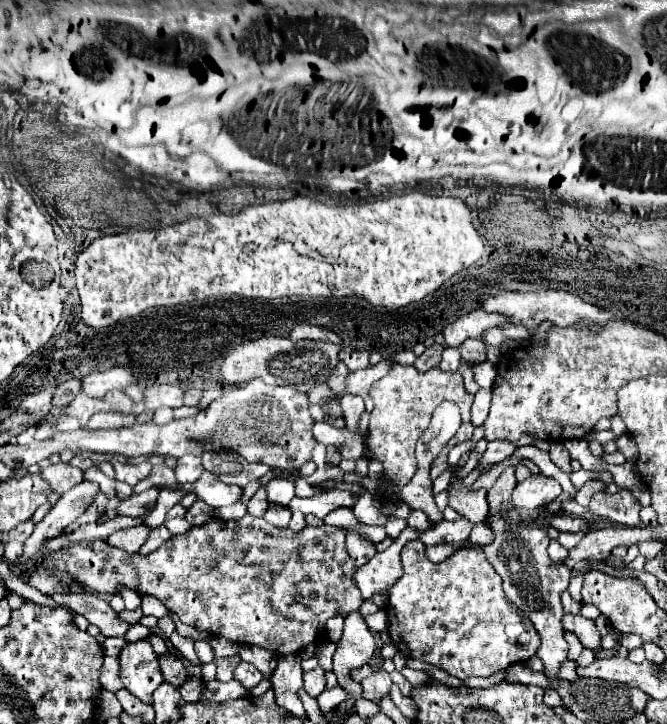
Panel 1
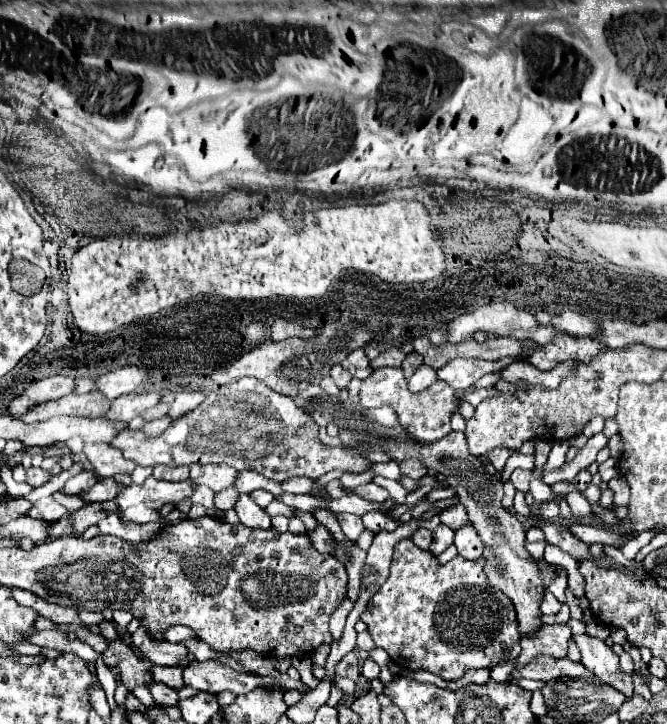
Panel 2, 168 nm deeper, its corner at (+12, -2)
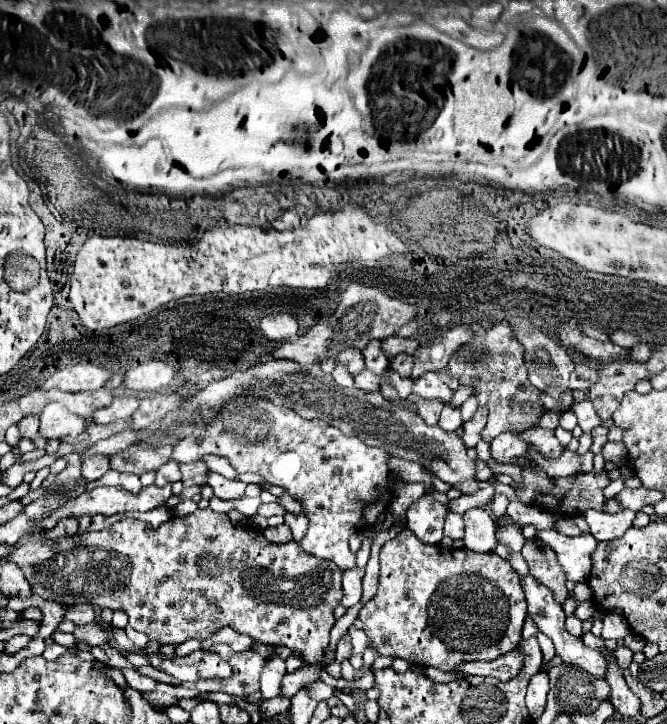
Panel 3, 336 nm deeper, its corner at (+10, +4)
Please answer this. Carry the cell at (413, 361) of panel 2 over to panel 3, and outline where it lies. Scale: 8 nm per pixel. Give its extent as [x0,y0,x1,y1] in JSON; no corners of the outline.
[390,355,414,377]

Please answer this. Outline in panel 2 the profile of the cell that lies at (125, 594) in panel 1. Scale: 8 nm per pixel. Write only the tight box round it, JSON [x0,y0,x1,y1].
[114,609,132,629]

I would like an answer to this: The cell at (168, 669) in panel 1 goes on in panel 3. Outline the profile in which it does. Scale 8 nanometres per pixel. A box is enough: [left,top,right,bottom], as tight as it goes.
[74,623,106,645]

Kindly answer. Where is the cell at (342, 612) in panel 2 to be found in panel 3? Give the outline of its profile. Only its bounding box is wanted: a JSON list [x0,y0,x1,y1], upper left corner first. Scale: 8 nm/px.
[342,567,364,607]

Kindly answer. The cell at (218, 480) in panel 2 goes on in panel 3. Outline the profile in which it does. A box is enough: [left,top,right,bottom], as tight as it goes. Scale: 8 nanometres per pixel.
[180,461,208,487]

